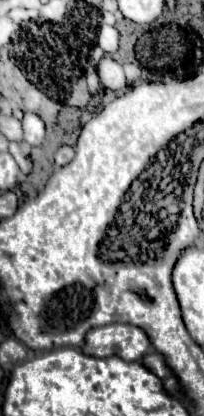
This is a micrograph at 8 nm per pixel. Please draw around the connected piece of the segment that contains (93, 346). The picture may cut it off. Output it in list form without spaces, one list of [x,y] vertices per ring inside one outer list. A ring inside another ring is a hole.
[[[113,324],[113,326],[93,328],[85,340],[87,340],[83,348],[85,354],[97,356],[97,358],[117,356],[125,362],[137,362],[143,358],[145,352],[153,348],[147,332],[131,324]]]

